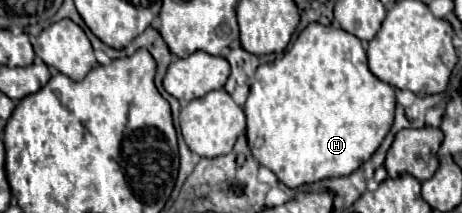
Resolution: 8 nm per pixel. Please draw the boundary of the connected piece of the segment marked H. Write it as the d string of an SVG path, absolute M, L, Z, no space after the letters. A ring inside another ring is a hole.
M314 22L302 30L282 58L258 66L244 106L248 120L246 138L252 156L262 166L270 168L288 188L298 188L324 178L348 176L362 166L388 134L394 122L394 106L394 88L370 72L362 42L342 28Z

